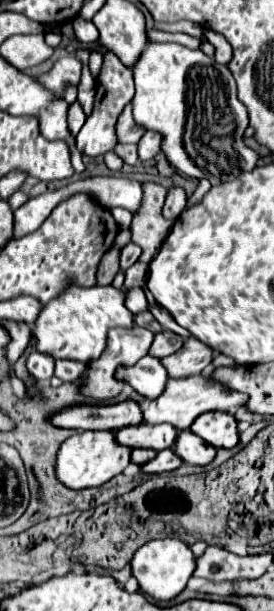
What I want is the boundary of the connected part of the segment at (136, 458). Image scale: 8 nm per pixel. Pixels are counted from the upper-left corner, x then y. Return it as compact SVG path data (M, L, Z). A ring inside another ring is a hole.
M137 448L137 450L133 450L131 452L131 462L133 464L137 464L137 466L141 466L141 464L147 464L149 460L153 460L155 458L155 450L143 450L143 448Z

